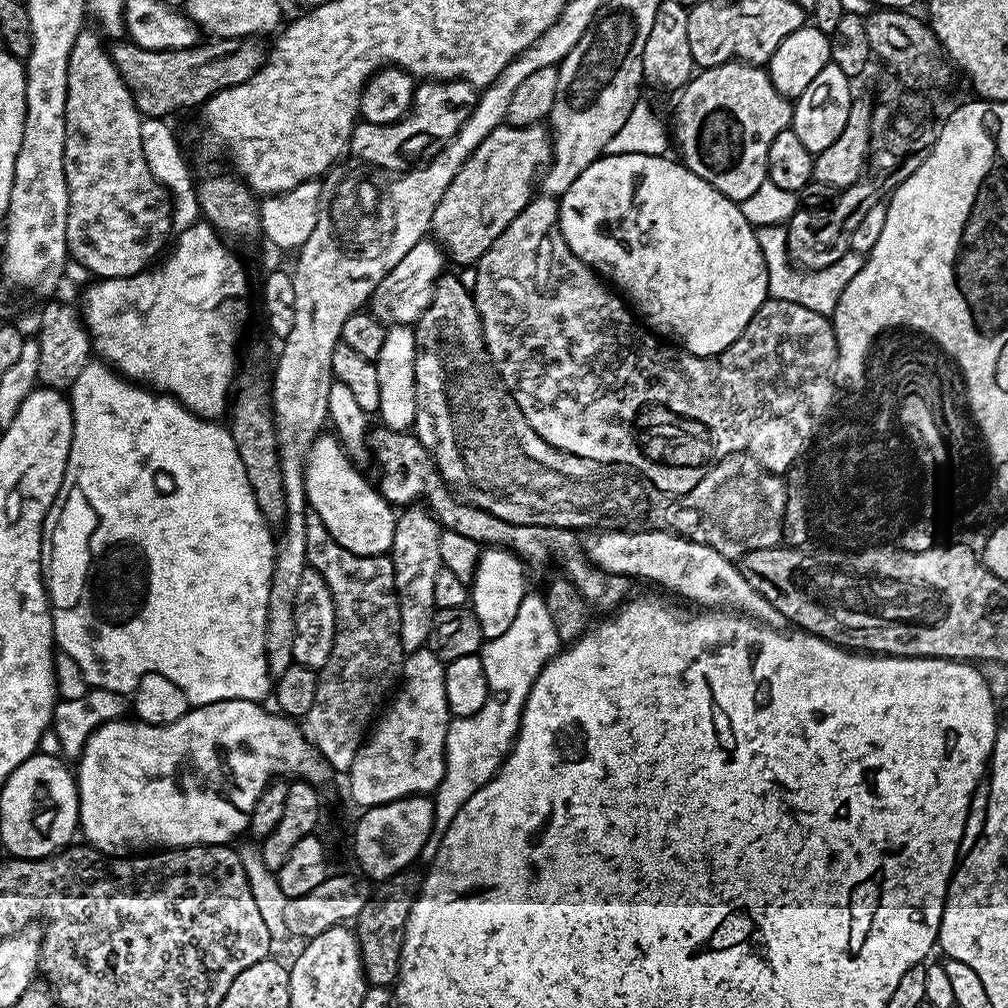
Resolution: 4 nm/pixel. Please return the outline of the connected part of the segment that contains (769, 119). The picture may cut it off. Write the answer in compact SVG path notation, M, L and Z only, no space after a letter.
M731 60L722 66L697 71L692 79L679 89L676 113L670 122L670 136L674 148L680 151L679 159L698 178L710 182L726 198L741 202L749 198L758 186L768 179L770 142L782 134L792 123L793 101L778 94L774 82L770 82L767 67L748 64L745 60Z

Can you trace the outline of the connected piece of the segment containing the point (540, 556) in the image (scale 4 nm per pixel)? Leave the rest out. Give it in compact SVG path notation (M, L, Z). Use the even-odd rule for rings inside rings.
M383 426L373 427L368 433L367 447L370 452L372 448L372 456L377 460L376 468L380 471L378 491L389 504L412 506L417 502L423 502L428 511L439 520L441 529L462 534L465 538L470 538L470 542L481 546L506 548L518 555L525 565L544 564L547 560L557 560L564 567L561 568L563 575L571 580L572 585L584 597L584 603L593 609L601 608L604 614L619 609L629 599L629 577L615 576L589 564L588 557L582 551L581 541L573 529L506 522L502 518L494 518L494 514L478 506L461 500L445 484L432 456L411 431L399 432Z

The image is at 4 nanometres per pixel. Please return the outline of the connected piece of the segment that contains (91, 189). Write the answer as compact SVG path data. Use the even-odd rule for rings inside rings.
M81 30L78 34L78 38L74 42L74 50L70 50L70 66L66 70L68 89L66 90L66 154L64 155L64 169L66 170L66 186L68 187L68 197L70 198L68 217L66 218L66 242L68 243L68 255L73 261L77 260L86 271L93 272L93 277L109 280L110 278L122 278L123 276L133 276L143 272L165 251L164 243L167 242L168 235L173 235L174 232L172 227L173 206L168 189L156 181L150 166L146 162L146 154L142 154L142 138L140 137L142 117L136 110L134 98L122 78L118 66L114 66L111 51L106 47L106 44L104 48L105 37L99 31L96 31L97 33L88 31Z

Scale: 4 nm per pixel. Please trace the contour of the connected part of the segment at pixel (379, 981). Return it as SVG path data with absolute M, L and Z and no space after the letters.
M405 870L391 876L373 891L354 919L354 931L360 947L364 978L369 985L388 988L396 983L396 976L400 972L400 955L406 922L410 918L410 910L414 906L416 895L420 892L421 879L421 873L419 871L416 873L416 870Z

